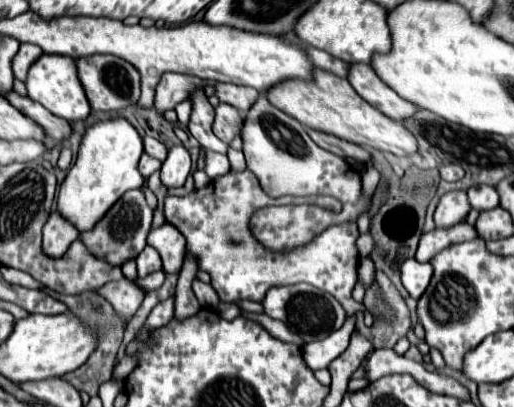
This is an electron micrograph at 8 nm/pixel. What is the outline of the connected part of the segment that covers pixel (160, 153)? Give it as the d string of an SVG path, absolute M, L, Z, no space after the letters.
M145 137L145 139L143 139L143 147L145 147L145 153L147 153L147 155L151 155L151 157L155 157L155 159L159 159L159 161L163 161L163 159L167 157L165 145L163 145L161 141L153 139L153 137Z

